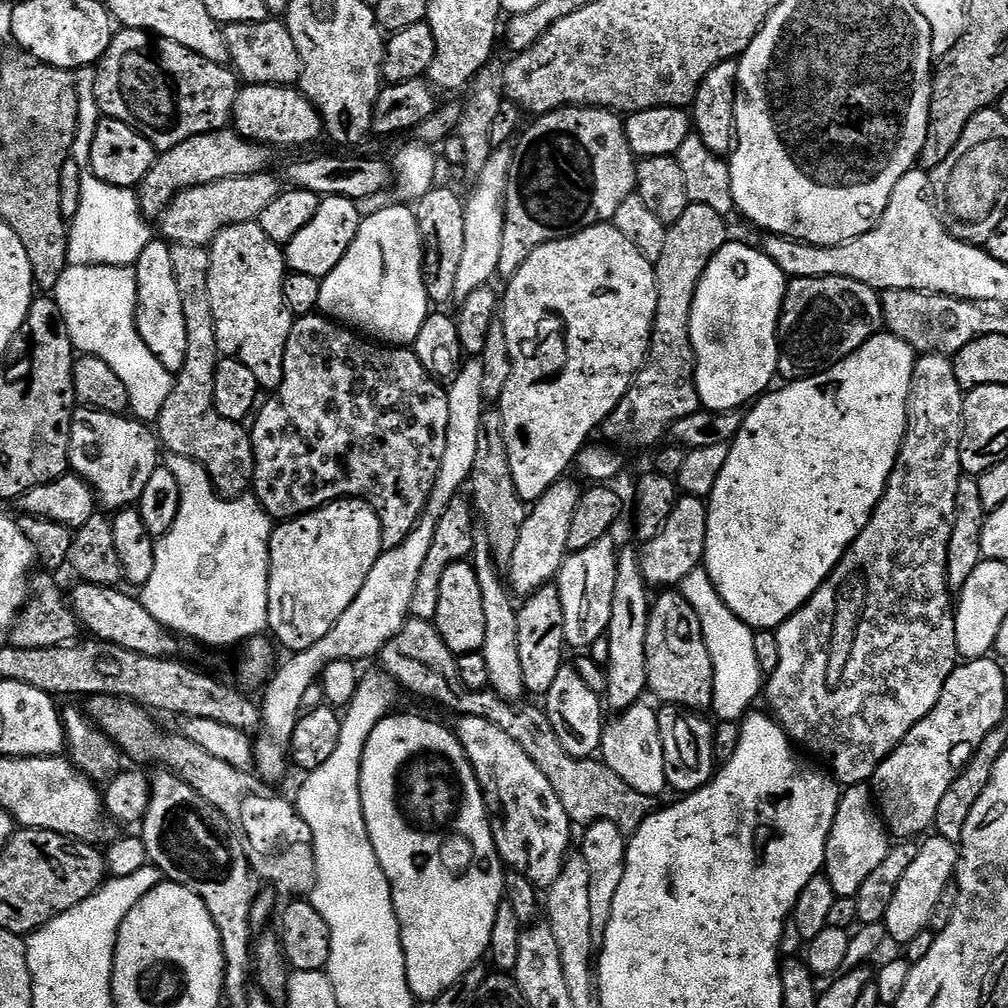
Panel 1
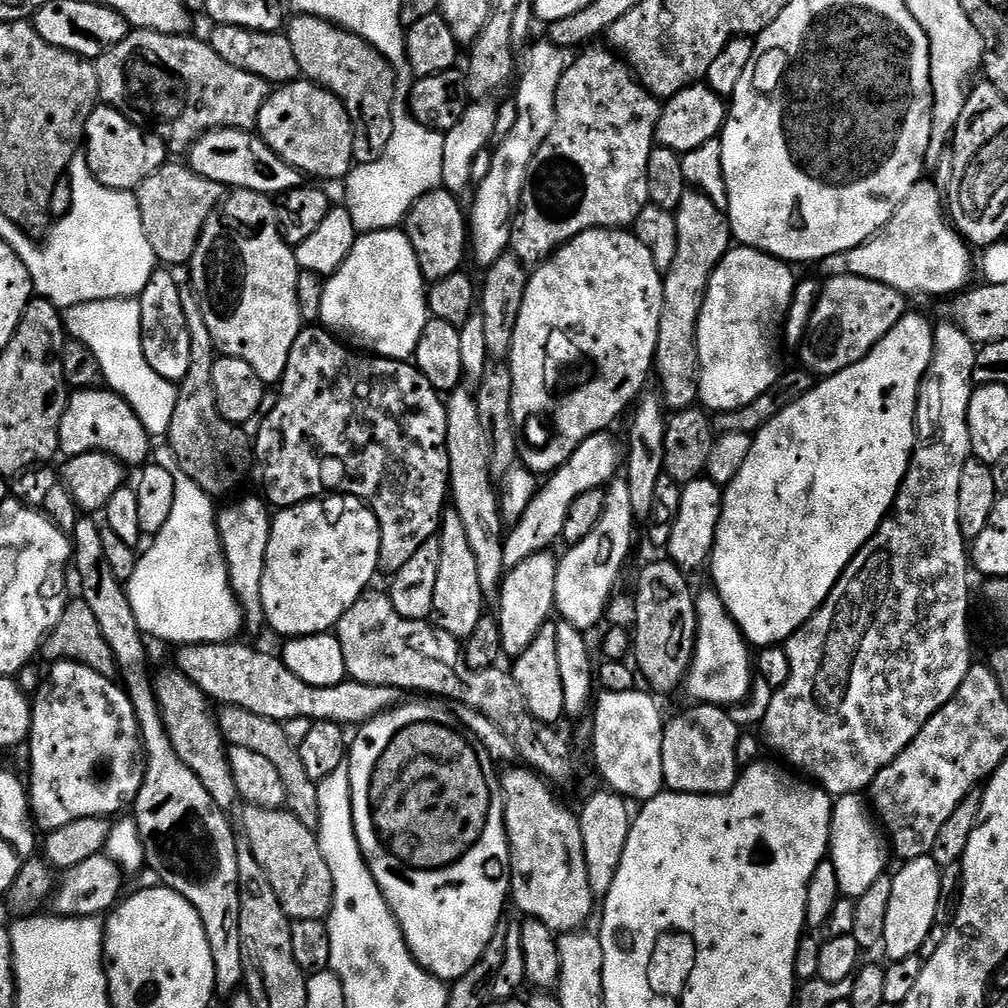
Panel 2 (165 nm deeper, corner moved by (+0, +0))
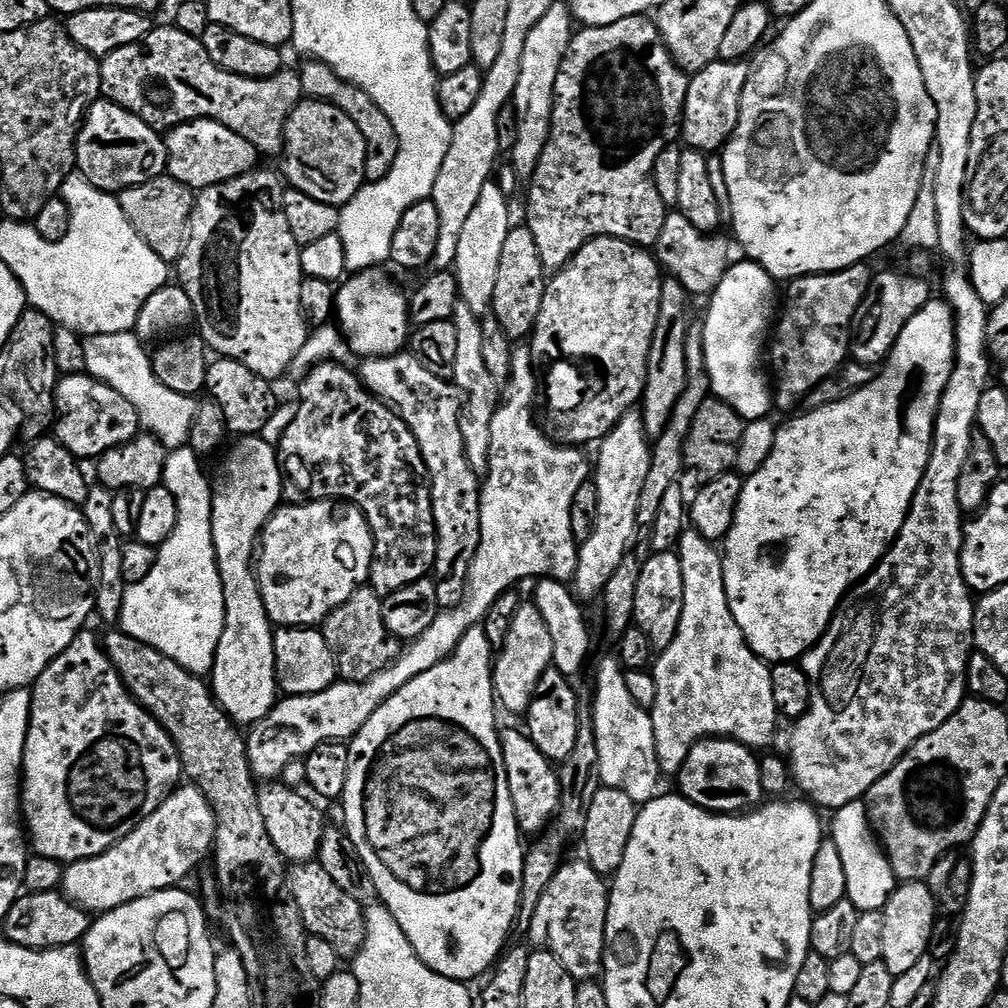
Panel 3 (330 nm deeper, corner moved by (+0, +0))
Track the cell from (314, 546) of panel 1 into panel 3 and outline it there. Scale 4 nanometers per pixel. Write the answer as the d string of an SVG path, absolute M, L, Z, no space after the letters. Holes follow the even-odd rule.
M292 502L271 516L258 541L258 579L268 618L276 626L320 626L338 606L368 584L372 569L372 528L364 511L351 502Z

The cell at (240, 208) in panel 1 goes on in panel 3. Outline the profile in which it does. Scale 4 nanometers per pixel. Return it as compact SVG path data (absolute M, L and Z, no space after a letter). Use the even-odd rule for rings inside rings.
M167 174L154 178L150 182L142 182L138 186L128 188L118 196L130 226L134 226L134 230L148 243L150 250L154 250L154 254L158 254L158 258L162 258L165 262L179 261L184 252L184 242L188 239L188 223L192 220L196 198L197 193L193 189L186 187L185 184Z

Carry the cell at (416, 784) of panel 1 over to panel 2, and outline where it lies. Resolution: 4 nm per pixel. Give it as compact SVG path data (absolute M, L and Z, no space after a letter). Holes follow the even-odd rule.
M428 702L432 704L407 704L401 703L390 712L383 712L381 716L374 717L370 723L359 725L356 741L351 741L350 747L346 752L346 767L350 774L350 790L352 791L352 809L354 810L354 830L358 834L358 846L362 850L364 860L368 864L369 870L374 874L374 878L378 882L378 886L382 890L382 894L386 898L386 902L390 906L390 910L394 914L396 921L400 923L400 929L404 935L404 940L408 943L408 949L412 951L412 956L423 968L432 976L436 976L439 980L445 982L456 981L470 970L470 966L474 966L474 962L478 962L478 958L482 958L482 950L486 950L487 944L494 936L495 928L498 922L505 915L504 903L507 905L510 900L510 889L512 887L512 859L508 853L508 835L504 829L504 795L500 789L500 776L498 775L497 765L490 758L490 754L486 754L486 750L482 746L482 742L469 738L464 729L460 727L460 721L443 703Z

